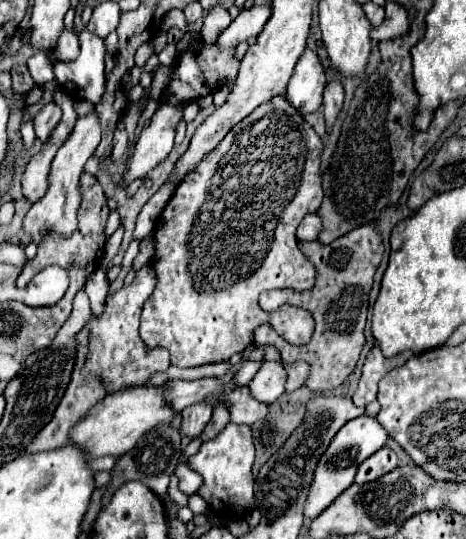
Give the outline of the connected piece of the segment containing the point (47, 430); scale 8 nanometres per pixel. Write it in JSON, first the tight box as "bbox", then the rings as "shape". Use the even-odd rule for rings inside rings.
{"bbox":[27,263,169,453],"shape":[[[147,263],[135,273],[131,285],[123,285],[119,291],[107,295],[101,315],[91,313],[89,321],[75,337],[75,367],[65,397],[61,399],[53,419],[41,429],[41,433],[27,447],[29,453],[51,451],[67,445],[71,429],[77,425],[77,421],[81,421],[87,415],[87,411],[93,405],[103,401],[103,397],[131,385],[147,383],[151,375],[165,371],[169,367],[169,351],[149,349],[147,345],[143,345],[139,337],[139,315],[143,303],[151,297],[155,287],[157,287],[157,273]]]}

